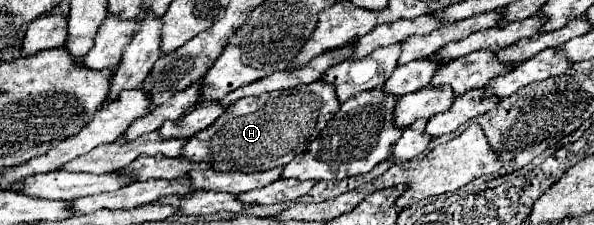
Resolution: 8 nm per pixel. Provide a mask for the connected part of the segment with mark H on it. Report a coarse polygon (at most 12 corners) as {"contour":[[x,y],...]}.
{"contour":[[314,81],[232,103],[188,139],[216,171],[288,165],[340,109]]}

